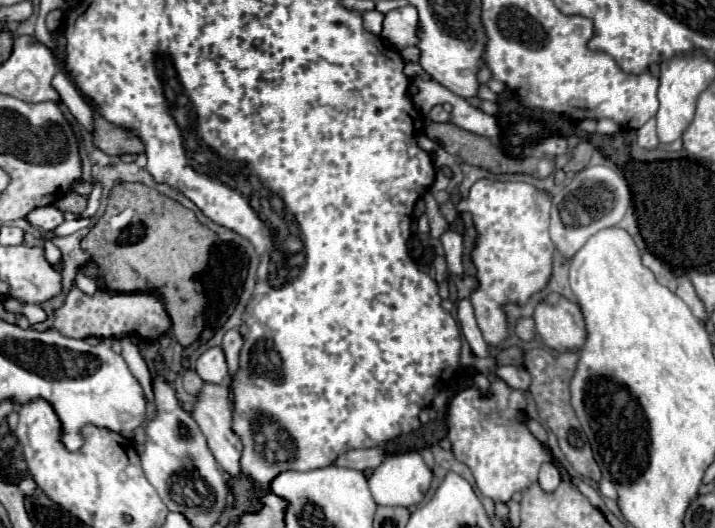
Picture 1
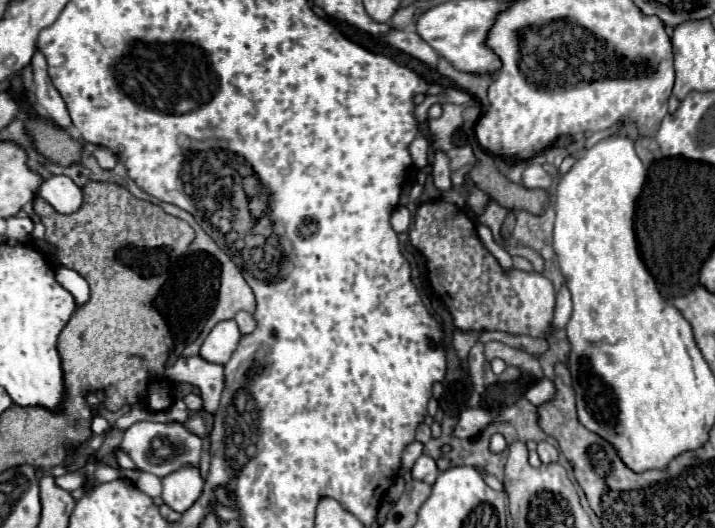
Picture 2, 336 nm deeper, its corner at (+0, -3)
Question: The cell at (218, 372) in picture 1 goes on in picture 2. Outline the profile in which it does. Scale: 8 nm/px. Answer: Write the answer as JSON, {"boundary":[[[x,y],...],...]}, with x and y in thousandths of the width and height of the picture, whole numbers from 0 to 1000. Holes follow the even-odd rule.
{"boundary":[[[329,606],[303,610],[281,655],[281,678],[303,689],[317,689],[334,652],[334,640],[337,629]]]}

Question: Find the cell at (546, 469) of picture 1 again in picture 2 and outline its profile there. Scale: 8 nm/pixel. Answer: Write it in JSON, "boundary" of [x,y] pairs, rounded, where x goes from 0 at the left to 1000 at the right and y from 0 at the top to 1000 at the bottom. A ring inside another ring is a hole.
{"boundary":[[[754,837],[751,841],[751,856],[754,856],[754,867],[759,879],[768,879],[768,875],[779,875],[779,852],[773,841],[768,837]]]}

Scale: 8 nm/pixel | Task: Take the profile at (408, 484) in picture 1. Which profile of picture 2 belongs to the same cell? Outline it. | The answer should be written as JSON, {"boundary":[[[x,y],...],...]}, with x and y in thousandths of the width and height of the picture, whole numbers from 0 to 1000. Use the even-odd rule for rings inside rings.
{"boundary":[[[589,860],[583,867],[583,875],[580,875],[580,883],[578,883],[575,894],[578,894],[580,909],[592,909],[597,917],[606,917],[611,909],[611,902],[614,902],[608,871],[603,864],[594,864],[594,860]]]}

